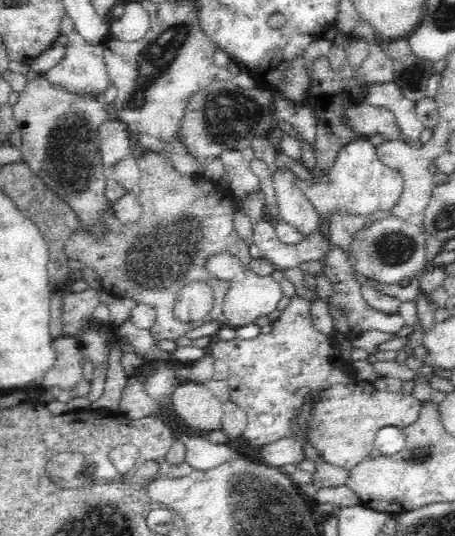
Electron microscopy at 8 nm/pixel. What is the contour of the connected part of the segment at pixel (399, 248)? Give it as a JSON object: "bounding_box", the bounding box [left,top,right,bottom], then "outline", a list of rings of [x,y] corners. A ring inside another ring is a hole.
{"bounding_box":[351,215,427,283],"outline":[[[393,215],[385,221],[371,223],[369,227],[365,225],[365,229],[357,231],[357,235],[351,241],[353,269],[383,283],[401,283],[403,279],[411,279],[415,271],[419,271],[425,265],[425,239],[427,237],[421,231],[421,227]]]}

